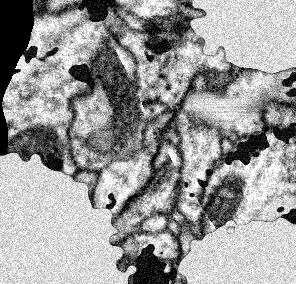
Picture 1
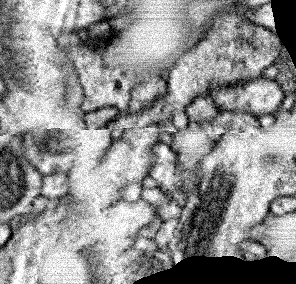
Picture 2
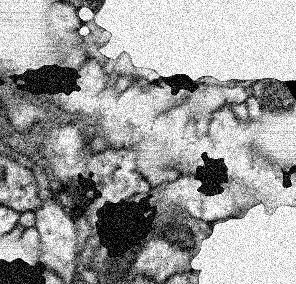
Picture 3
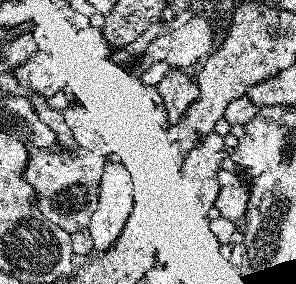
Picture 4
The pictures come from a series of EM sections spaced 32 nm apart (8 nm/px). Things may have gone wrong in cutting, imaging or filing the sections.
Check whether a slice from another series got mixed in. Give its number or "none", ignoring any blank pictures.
none

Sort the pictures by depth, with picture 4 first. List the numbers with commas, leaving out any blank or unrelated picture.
4, 2, 3, 1

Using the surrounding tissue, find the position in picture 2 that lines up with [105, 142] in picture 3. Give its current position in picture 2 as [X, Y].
[142, 83]

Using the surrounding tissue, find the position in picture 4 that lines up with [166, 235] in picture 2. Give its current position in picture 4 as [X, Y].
[235, 264]

